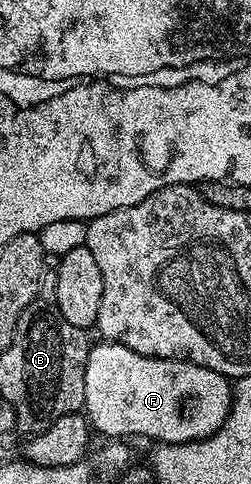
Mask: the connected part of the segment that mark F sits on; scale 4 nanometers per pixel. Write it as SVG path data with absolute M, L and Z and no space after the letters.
M98 341L93 344L90 348L90 352L88 353L88 361L86 362L86 372L84 373L84 397L86 398L86 406L84 408L84 414L93 430L95 432L98 431L102 435L110 435L106 436L109 437L111 440L118 441L121 440L123 437L130 437L126 435L139 435L142 439L158 439L154 440L157 441L159 444L163 443L191 443L192 441L200 441L201 439L206 439L212 433L216 433L222 426L224 425L224 421L228 417L228 413L230 412L230 405L234 401L234 393L232 390L232 383L231 380L227 379L225 375L221 375L220 373L216 373L212 369L208 369L207 367L201 367L200 365L196 365L195 363L188 363L185 359L157 359L156 357L148 357L147 355L141 355L140 353L136 353L132 349L128 349L124 345L120 345L119 343L111 343L109 341Z

